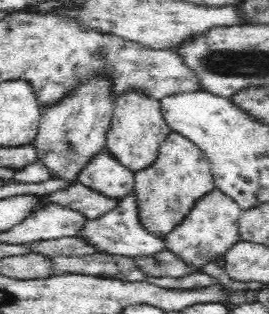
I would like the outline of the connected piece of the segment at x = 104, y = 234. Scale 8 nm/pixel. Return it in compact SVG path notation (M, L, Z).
M135 191L128 193L109 213L104 213L101 217L88 220L81 233L77 236L85 238L91 242L99 253L122 255L129 257L149 257L161 251L167 251L167 242L163 238L149 232L139 220L139 206L137 206L137 194Z

